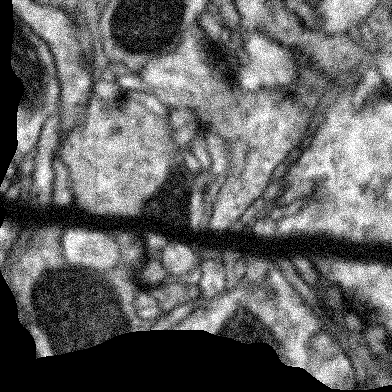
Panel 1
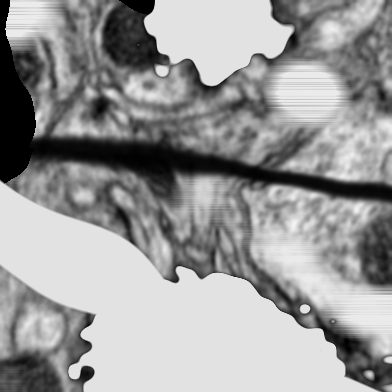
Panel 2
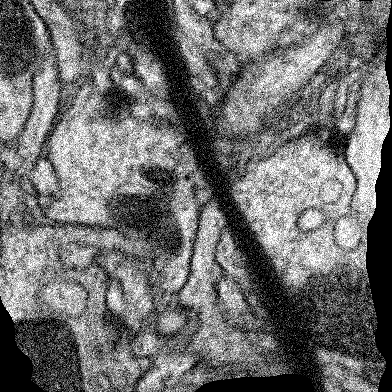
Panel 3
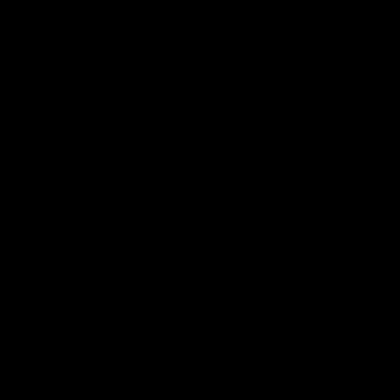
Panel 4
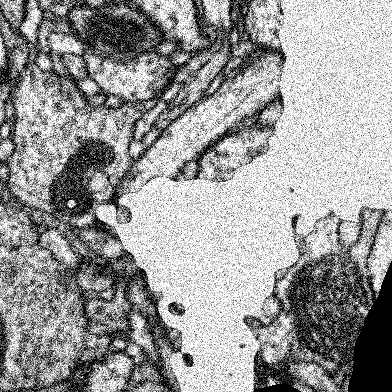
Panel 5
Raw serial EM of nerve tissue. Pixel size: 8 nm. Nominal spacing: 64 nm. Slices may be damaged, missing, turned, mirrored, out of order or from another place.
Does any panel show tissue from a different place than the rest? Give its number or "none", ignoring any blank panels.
none

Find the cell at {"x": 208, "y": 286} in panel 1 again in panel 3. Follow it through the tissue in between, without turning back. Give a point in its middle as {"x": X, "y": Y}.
{"x": 168, "y": 368}

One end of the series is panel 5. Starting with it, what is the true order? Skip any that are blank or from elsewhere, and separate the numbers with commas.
5, 3, 2, 1

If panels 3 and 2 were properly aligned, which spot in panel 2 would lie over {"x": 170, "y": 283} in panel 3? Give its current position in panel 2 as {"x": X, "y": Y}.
{"x": 180, "y": 231}

